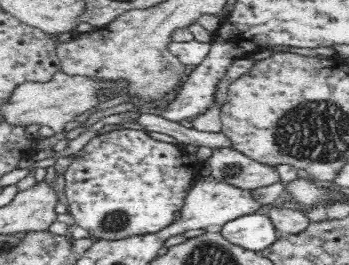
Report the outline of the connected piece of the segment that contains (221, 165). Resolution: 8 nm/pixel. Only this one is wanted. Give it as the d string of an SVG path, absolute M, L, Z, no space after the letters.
M219 148L206 161L210 176L239 188L255 190L279 182L280 178L271 165L263 165L237 150Z

